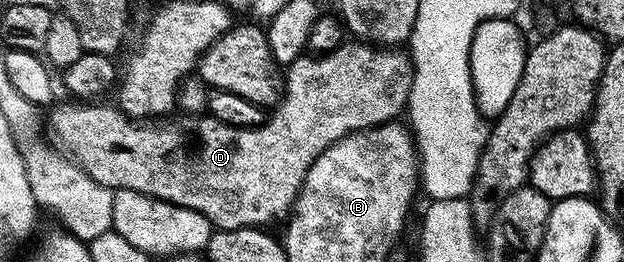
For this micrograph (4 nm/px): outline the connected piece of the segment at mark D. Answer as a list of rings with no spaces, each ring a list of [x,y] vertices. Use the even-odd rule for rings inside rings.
[[[343,41],[335,50],[325,54],[306,53],[300,55],[294,63],[288,64],[283,71],[283,94],[279,102],[272,108],[271,114],[266,118],[260,127],[232,127],[223,125],[223,121],[214,119],[212,115],[178,114],[178,119],[174,117],[166,118],[164,121],[138,121],[131,119],[121,112],[120,107],[110,105],[110,107],[97,107],[101,105],[86,105],[81,101],[68,101],[62,107],[54,106],[53,112],[47,115],[47,123],[53,126],[53,131],[57,134],[57,139],[63,146],[69,147],[68,154],[74,163],[77,163],[85,170],[91,178],[101,183],[105,187],[112,188],[113,191],[131,189],[135,193],[150,195],[156,199],[162,199],[168,203],[174,203],[187,209],[195,209],[195,213],[203,213],[207,221],[212,223],[217,229],[239,229],[240,227],[260,227],[264,228],[265,223],[273,223],[276,219],[284,220],[292,212],[293,205],[297,201],[297,195],[301,192],[301,186],[305,180],[305,175],[311,169],[311,165],[324,153],[331,145],[335,145],[343,137],[354,135],[357,131],[366,131],[372,127],[382,127],[385,123],[394,122],[398,118],[397,114],[406,110],[411,93],[411,81],[413,80],[413,61],[408,54],[401,49],[390,49],[380,45],[374,45],[364,41]]]

